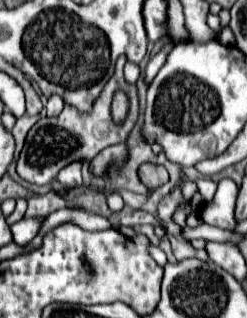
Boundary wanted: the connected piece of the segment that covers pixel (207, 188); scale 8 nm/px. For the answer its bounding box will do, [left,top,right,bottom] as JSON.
[195,178,217,200]

